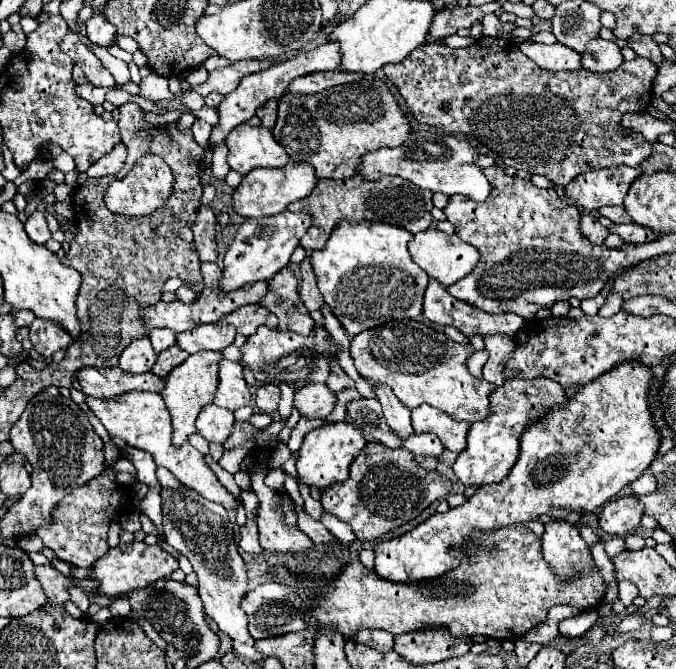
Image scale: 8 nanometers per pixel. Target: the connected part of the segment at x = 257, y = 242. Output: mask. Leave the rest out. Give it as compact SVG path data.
M280 212L274 216L262 218L248 218L236 232L234 242L230 244L224 256L224 276L220 280L222 290L236 290L244 284L270 280L276 272L288 266L294 248L300 244L300 238L308 232L312 224L312 216L304 212Z

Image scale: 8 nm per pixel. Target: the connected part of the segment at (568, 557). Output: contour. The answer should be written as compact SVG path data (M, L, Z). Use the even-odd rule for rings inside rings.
M550 520L544 524L544 534L542 534L542 552L548 564L554 568L554 572L562 578L572 578L578 570L592 568L592 556L588 550L588 544L582 540L578 528L566 520Z

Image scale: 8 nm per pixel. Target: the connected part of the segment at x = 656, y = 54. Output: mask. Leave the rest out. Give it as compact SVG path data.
M632 36L632 38L628 38L628 42L630 42L630 48L638 56L648 58L656 66L660 66L660 48L658 48L658 44L650 36Z

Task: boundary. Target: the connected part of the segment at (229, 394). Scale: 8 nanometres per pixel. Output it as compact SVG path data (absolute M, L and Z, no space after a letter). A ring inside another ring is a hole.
M222 360L218 376L220 376L220 380L218 380L218 390L216 390L216 398L214 398L216 406L228 408L234 412L252 402L252 392L242 376L240 362Z

